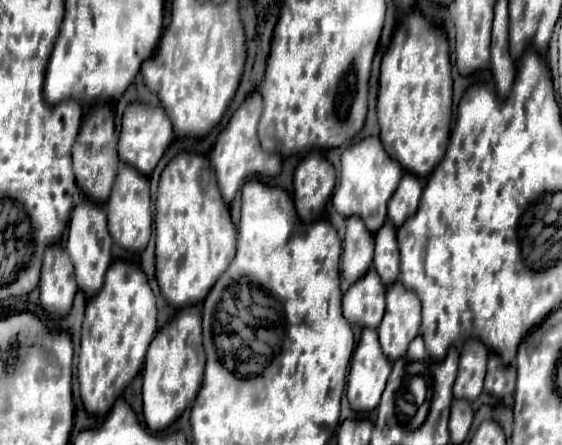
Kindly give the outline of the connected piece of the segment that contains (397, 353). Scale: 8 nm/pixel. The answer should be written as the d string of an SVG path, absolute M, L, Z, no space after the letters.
M392 283L386 293L386 313L378 327L384 357L394 363L404 357L410 341L420 335L420 299L400 283Z

